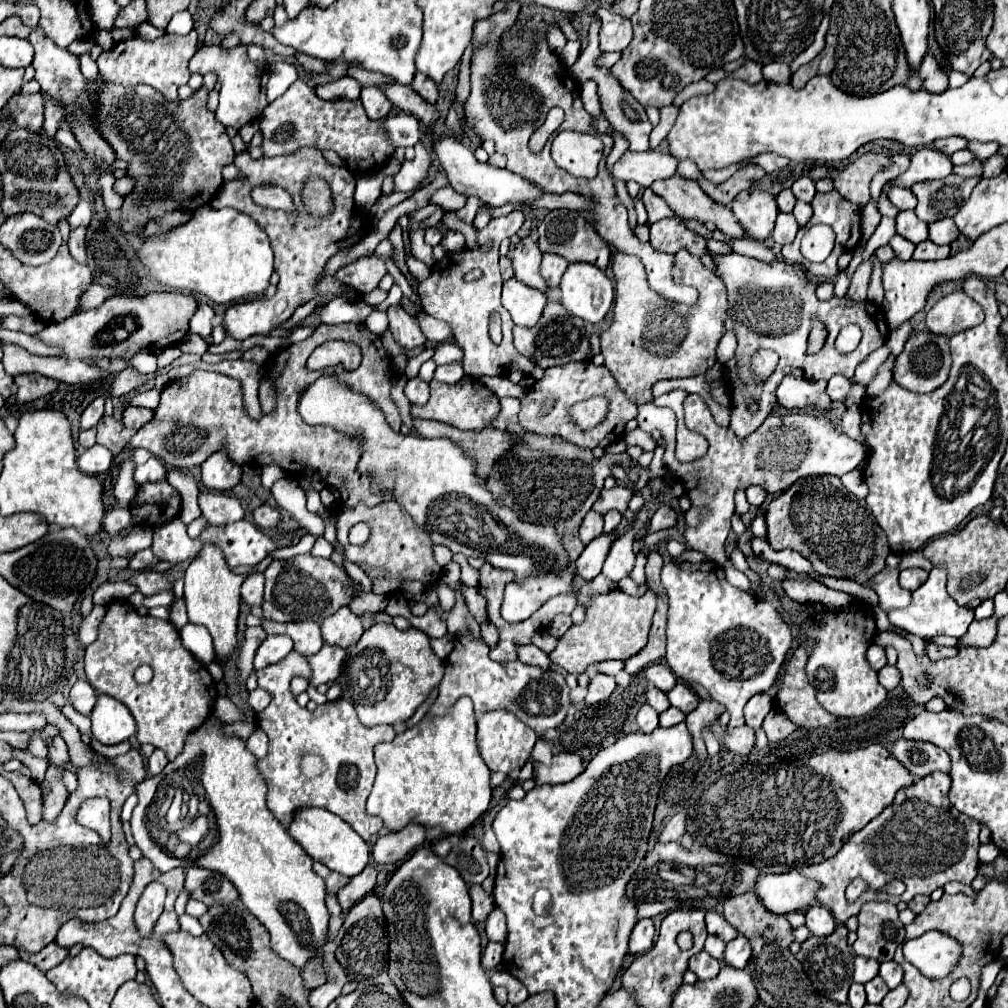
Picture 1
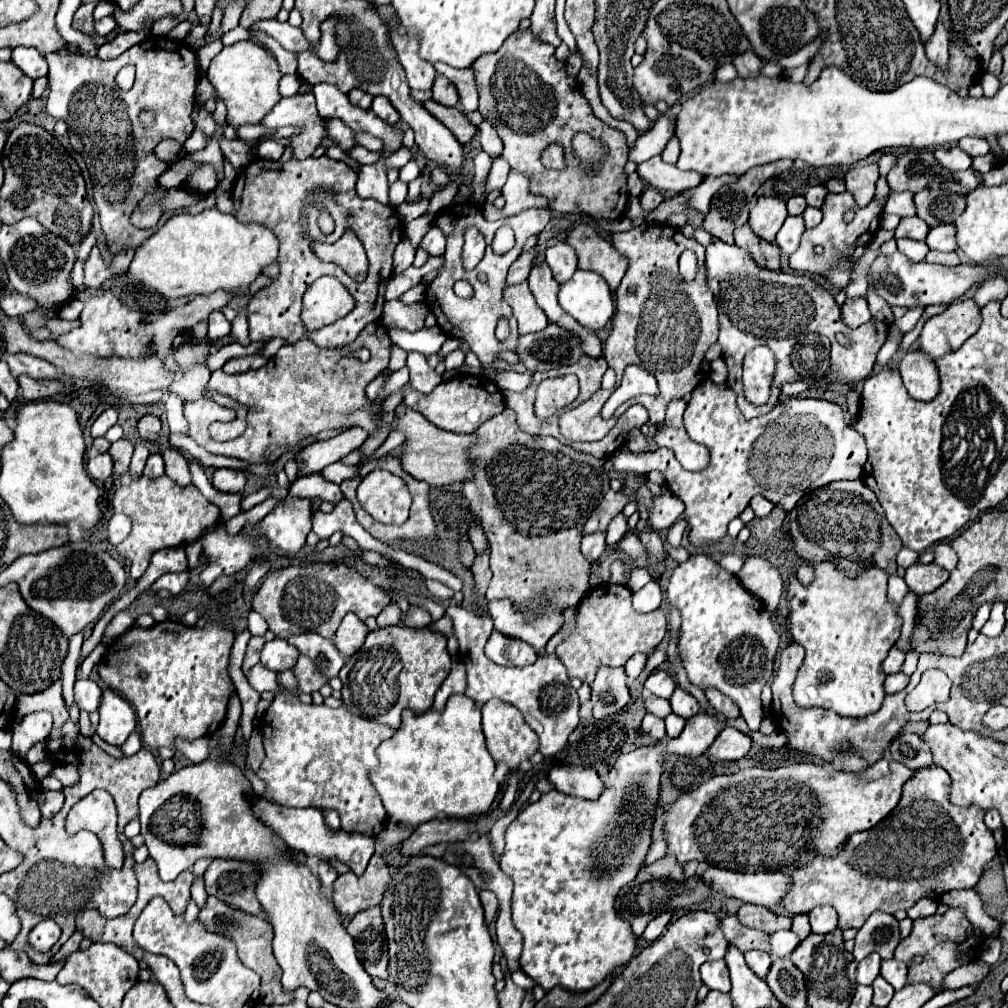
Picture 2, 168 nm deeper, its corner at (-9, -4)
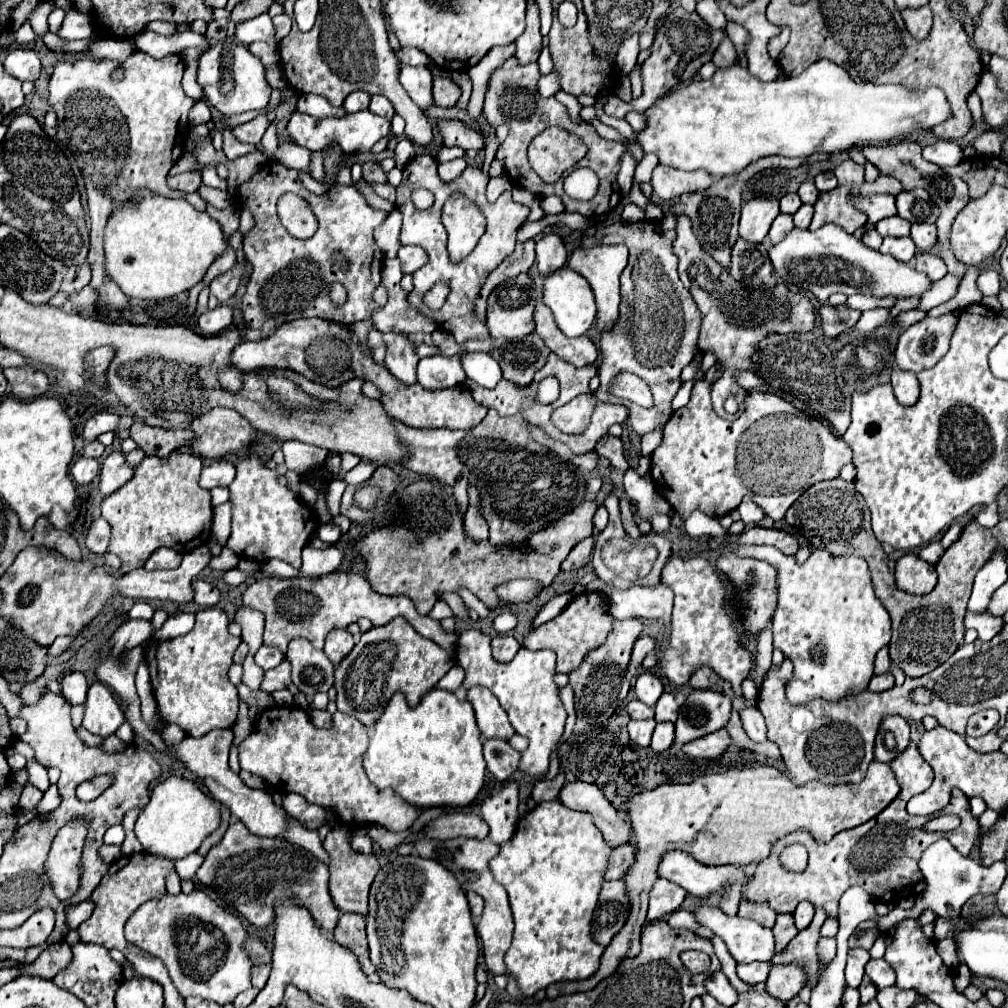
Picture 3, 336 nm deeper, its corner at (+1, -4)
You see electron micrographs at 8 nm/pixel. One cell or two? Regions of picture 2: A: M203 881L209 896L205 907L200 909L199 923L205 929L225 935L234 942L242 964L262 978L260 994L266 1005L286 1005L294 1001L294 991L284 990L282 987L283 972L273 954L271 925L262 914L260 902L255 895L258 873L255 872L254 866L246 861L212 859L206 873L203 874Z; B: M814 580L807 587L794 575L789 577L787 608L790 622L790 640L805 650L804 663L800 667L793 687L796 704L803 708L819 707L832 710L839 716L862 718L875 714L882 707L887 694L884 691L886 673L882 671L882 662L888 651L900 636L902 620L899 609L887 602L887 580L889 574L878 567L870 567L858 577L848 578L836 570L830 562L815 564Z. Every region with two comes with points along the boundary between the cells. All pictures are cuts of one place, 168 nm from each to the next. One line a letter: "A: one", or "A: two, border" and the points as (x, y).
A: two, border (209, 895), (214, 895), (237, 909), (252, 914), (261, 914)
B: one

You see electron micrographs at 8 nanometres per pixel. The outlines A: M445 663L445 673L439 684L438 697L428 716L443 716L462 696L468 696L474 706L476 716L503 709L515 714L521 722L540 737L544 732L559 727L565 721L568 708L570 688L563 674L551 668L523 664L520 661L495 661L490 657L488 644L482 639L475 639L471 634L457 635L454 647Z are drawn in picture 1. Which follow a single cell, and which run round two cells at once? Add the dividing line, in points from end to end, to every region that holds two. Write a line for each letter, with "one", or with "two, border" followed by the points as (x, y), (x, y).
A: one

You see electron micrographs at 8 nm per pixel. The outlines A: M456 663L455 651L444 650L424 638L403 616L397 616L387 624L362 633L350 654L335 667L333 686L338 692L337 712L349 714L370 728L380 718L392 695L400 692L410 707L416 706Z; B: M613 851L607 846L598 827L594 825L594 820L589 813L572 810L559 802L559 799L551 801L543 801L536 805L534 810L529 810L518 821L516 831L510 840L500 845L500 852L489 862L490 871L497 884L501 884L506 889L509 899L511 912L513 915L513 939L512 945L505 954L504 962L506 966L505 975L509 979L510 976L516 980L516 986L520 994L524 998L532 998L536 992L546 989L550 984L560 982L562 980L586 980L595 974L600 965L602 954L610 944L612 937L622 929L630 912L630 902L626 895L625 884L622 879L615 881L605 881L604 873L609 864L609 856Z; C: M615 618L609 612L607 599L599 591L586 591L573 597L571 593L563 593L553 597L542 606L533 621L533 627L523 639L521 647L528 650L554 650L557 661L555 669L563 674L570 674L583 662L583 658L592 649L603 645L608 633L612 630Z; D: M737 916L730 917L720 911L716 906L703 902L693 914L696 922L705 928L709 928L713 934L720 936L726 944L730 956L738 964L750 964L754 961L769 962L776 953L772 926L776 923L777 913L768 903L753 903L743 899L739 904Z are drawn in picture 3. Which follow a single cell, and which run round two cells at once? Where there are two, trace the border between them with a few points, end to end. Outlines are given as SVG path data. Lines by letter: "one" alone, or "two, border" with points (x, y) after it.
A: one
B: two, border (604, 880), (599, 889), (590, 922), (591, 936), (604, 949)
C: two, border (573, 597), (556, 617), (533, 627)
D: two, border (737, 916), (757, 921), (771, 929)

